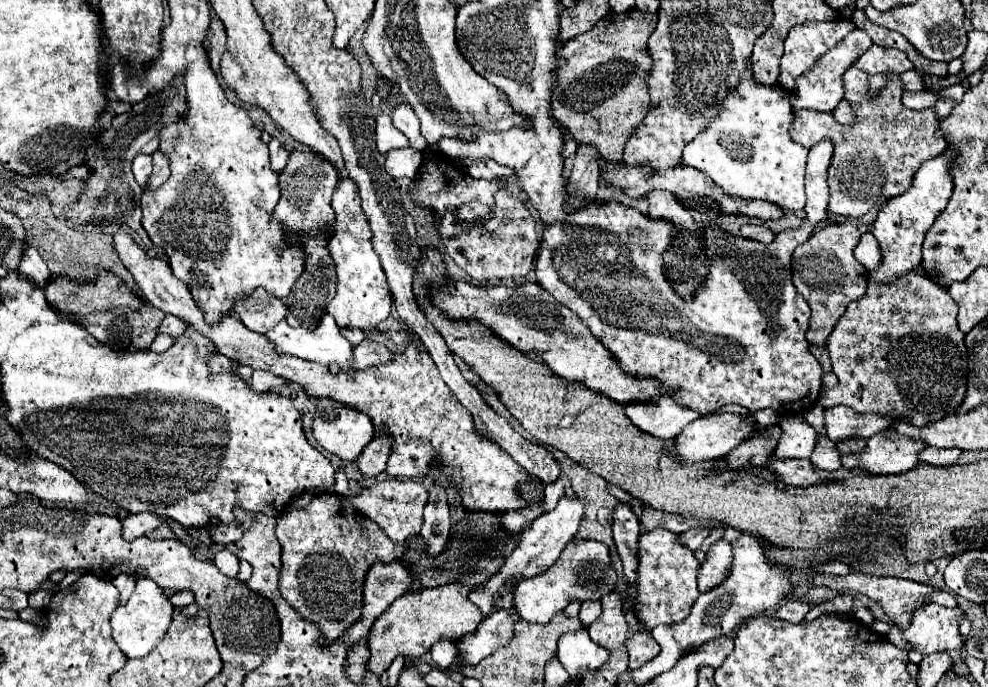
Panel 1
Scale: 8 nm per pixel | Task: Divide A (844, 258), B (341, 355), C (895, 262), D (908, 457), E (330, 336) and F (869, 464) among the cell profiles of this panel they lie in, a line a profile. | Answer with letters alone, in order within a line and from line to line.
A
B E
C
D F

